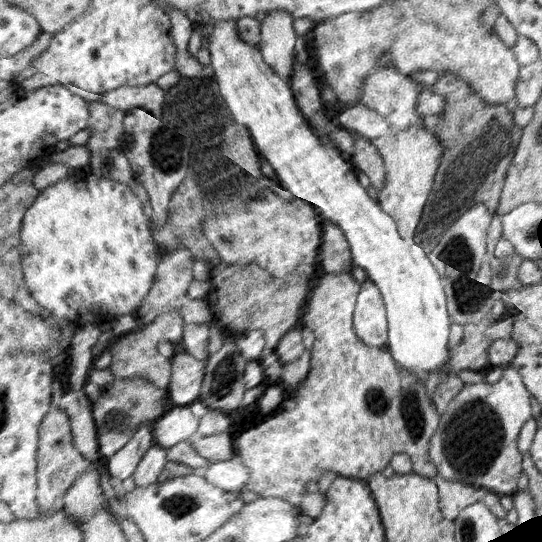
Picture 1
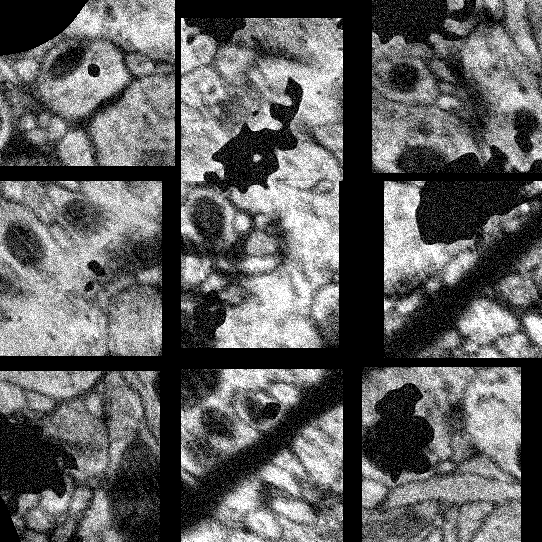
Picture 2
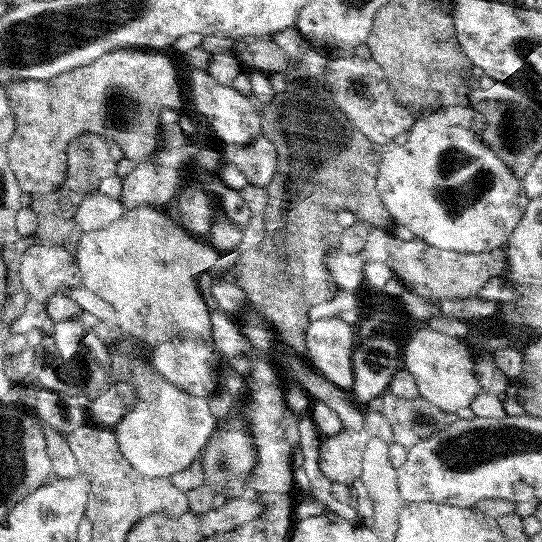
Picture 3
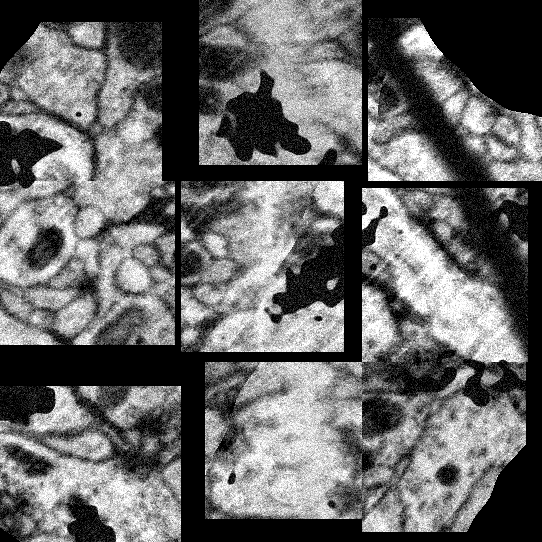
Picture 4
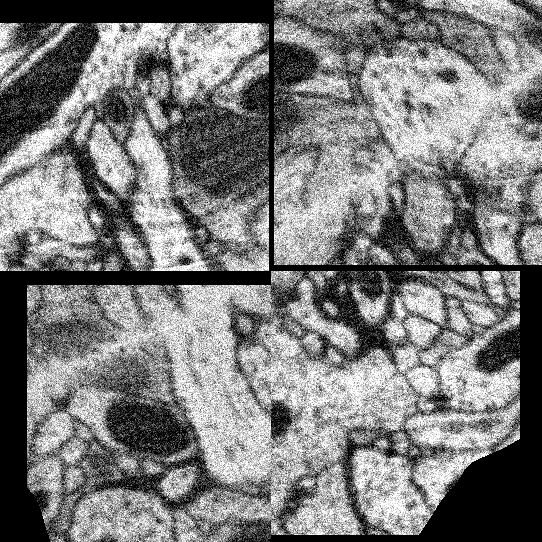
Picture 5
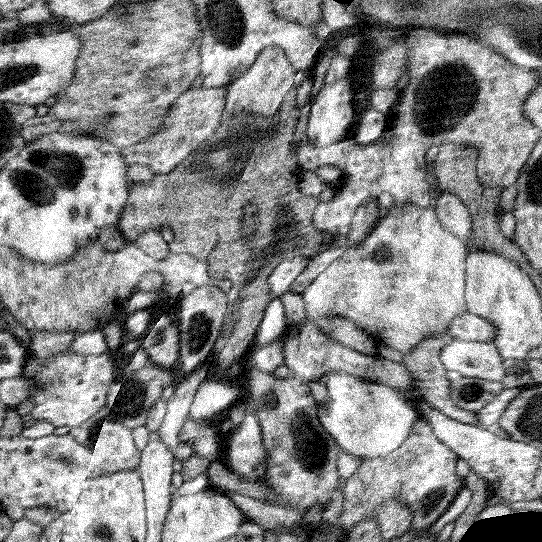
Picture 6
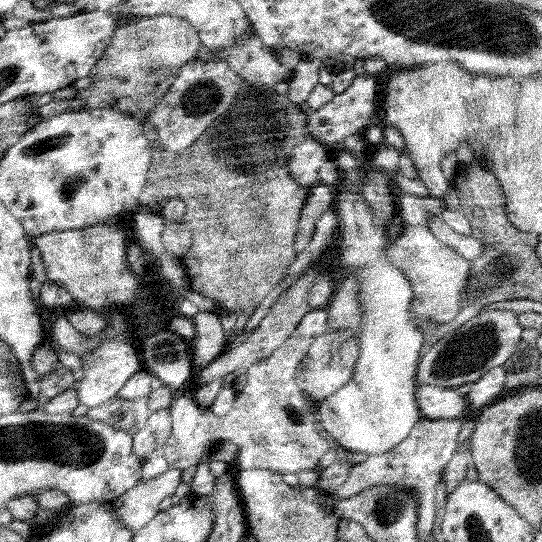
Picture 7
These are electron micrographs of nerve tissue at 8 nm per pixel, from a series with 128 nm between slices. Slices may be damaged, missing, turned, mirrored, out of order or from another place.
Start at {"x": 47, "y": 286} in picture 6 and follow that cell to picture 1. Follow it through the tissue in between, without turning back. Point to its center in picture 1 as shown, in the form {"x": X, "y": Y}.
{"x": 139, "y": 355}

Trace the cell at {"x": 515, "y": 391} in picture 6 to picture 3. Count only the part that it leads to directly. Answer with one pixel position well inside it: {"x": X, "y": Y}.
{"x": 63, "y": 462}

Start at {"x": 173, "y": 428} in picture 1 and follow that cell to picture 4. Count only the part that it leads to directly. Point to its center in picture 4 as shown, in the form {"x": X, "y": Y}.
{"x": 133, "y": 274}

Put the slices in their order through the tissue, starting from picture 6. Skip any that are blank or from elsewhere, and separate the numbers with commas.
6, 3, 7, 5, 1, 4, 2

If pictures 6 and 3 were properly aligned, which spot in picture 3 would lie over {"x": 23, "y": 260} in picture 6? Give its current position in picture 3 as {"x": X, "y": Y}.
{"x": 489, "y": 247}

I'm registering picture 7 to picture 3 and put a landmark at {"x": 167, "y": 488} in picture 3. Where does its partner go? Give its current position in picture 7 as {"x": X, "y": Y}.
{"x": 360, "y": 477}

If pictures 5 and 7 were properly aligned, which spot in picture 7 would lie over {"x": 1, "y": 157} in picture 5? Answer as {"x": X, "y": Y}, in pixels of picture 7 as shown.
{"x": 465, "y": 41}

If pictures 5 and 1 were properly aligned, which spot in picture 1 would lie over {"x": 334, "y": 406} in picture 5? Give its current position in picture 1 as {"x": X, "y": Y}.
{"x": 325, "y": 438}

